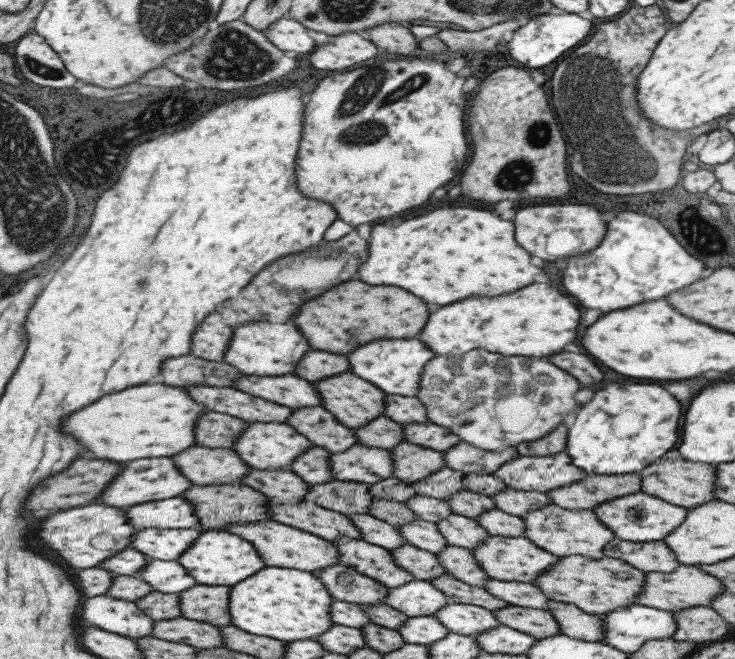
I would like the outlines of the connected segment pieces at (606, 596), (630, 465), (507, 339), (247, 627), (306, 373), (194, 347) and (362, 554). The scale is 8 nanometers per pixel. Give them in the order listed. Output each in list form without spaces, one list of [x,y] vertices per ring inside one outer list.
[[[571,555],[560,557],[531,583],[537,585],[548,600],[574,604],[583,612],[601,615],[635,603],[636,596],[641,592],[645,574],[615,558],[587,560],[587,557],[581,555]]]
[[[607,384],[603,390],[597,390],[593,398],[581,406],[575,416],[573,426],[567,434],[565,452],[571,458],[571,464],[589,474],[631,474],[639,472],[645,466],[653,464],[663,452],[667,452],[677,442],[681,406],[679,402],[661,386],[655,384]]]
[[[531,284],[523,290],[517,290],[515,294],[503,294],[499,298],[465,298],[461,302],[443,306],[435,312],[429,314],[427,326],[423,326],[419,340],[437,355],[458,356],[461,346],[461,352],[467,353],[473,348],[483,348],[487,352],[497,352],[503,356],[551,356],[559,352],[563,346],[571,344],[575,340],[575,328],[579,322],[579,310],[575,308],[573,302],[567,300],[561,292],[557,292],[549,284]]]
[[[265,566],[231,586],[227,610],[231,624],[249,634],[267,636],[283,642],[315,639],[331,628],[329,605],[333,598],[326,586],[311,572]]]
[[[311,350],[299,359],[292,374],[308,380],[307,382],[315,383],[316,380],[323,380],[327,376],[342,372],[349,373],[349,368],[351,366],[345,356],[329,354],[329,352],[321,352],[321,350]]]
[[[215,311],[208,314],[197,328],[199,330],[195,330],[191,336],[189,355],[207,361],[221,361],[231,341],[233,327],[224,323],[219,313]]]
[[[340,538],[331,542],[338,552],[337,564],[354,568],[359,574],[376,580],[388,589],[401,586],[414,579],[406,570],[395,564],[390,550],[386,548],[360,538],[357,540]]]

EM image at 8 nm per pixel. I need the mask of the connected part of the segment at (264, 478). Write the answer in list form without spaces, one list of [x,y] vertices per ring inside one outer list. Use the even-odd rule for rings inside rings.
[[[250,469],[247,474],[244,475],[240,484],[248,486],[253,490],[258,490],[261,494],[264,494],[267,498],[267,504],[269,505],[282,505],[282,504],[297,504],[304,500],[309,485],[303,482],[303,479],[294,472],[287,470],[256,470]]]

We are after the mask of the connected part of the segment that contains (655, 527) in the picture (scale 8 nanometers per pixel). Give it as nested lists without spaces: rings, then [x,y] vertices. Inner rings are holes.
[[[637,492],[625,498],[615,498],[613,502],[599,504],[593,512],[597,514],[599,522],[603,522],[619,540],[627,542],[653,542],[661,541],[667,534],[673,532],[682,524],[688,509],[675,506],[657,498],[655,495]]]

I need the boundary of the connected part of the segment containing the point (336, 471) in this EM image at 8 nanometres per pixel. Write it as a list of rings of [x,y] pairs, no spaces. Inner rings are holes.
[[[358,442],[343,452],[329,454],[329,470],[338,481],[375,484],[392,477],[391,454]]]

